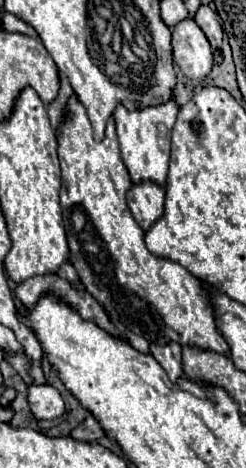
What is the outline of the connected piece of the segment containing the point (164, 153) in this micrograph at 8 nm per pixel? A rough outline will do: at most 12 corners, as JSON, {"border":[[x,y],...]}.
{"border":[[176,102],[116,108],[132,182],[166,186]]}

